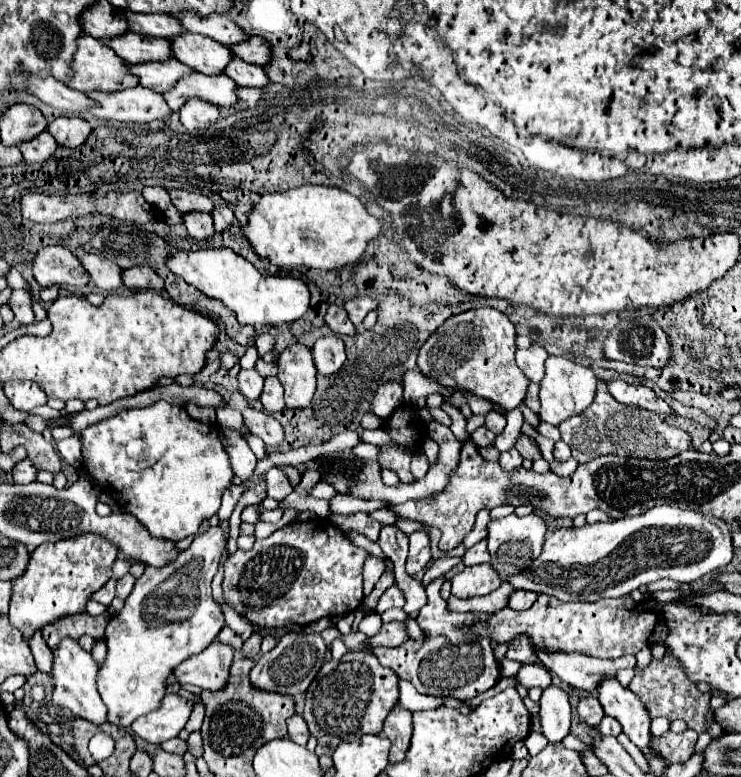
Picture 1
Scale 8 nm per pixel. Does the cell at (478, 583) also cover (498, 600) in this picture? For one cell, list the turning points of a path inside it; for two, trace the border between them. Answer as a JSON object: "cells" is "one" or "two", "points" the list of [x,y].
{"cells":"two","points":[[452,595],[460,599],[483,597],[497,590],[497,588],[499,588],[499,586],[501,586],[503,582]]}

